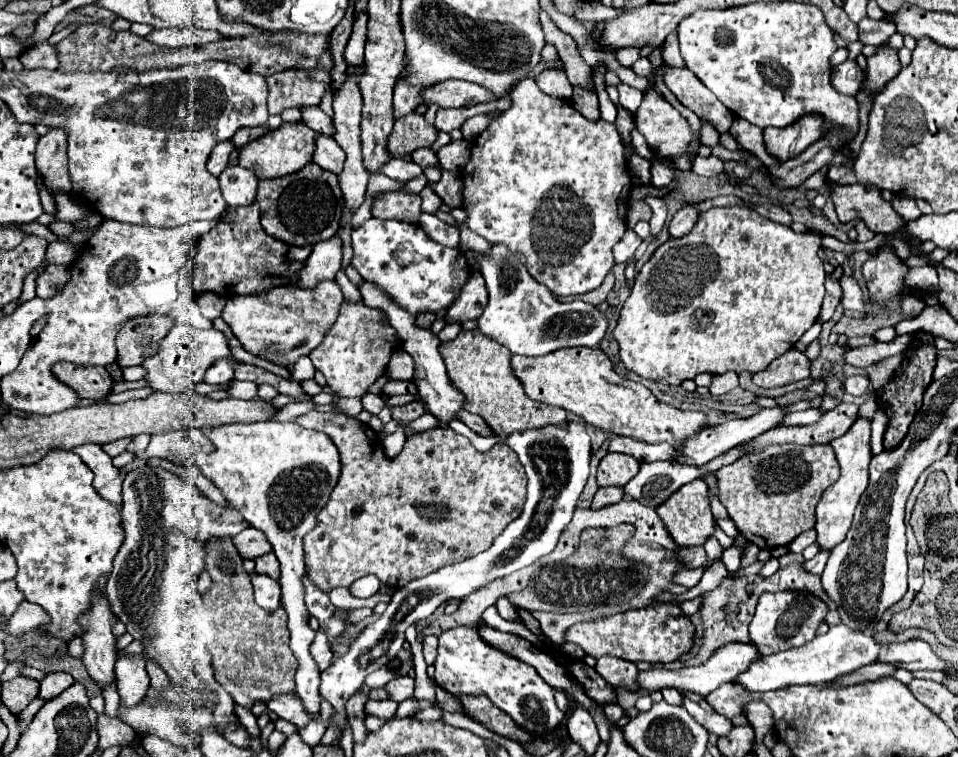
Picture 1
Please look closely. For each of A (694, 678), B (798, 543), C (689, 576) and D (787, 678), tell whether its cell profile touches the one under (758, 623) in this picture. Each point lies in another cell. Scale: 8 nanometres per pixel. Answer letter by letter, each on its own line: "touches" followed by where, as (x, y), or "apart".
A: touches (755, 646)
B: apart
C: apart
D: touches (789, 648)

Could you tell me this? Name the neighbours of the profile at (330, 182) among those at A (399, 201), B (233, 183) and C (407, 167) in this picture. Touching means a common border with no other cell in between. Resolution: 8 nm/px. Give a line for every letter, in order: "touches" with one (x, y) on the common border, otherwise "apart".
A: apart
B: touches (257, 190)
C: apart

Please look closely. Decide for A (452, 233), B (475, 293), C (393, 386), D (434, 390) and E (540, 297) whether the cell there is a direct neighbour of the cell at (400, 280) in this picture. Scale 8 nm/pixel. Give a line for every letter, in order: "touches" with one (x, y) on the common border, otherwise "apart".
A: touches (435, 240)
B: touches (461, 290)
C: apart
D: touches (390, 298)
E: touches (467, 260)

